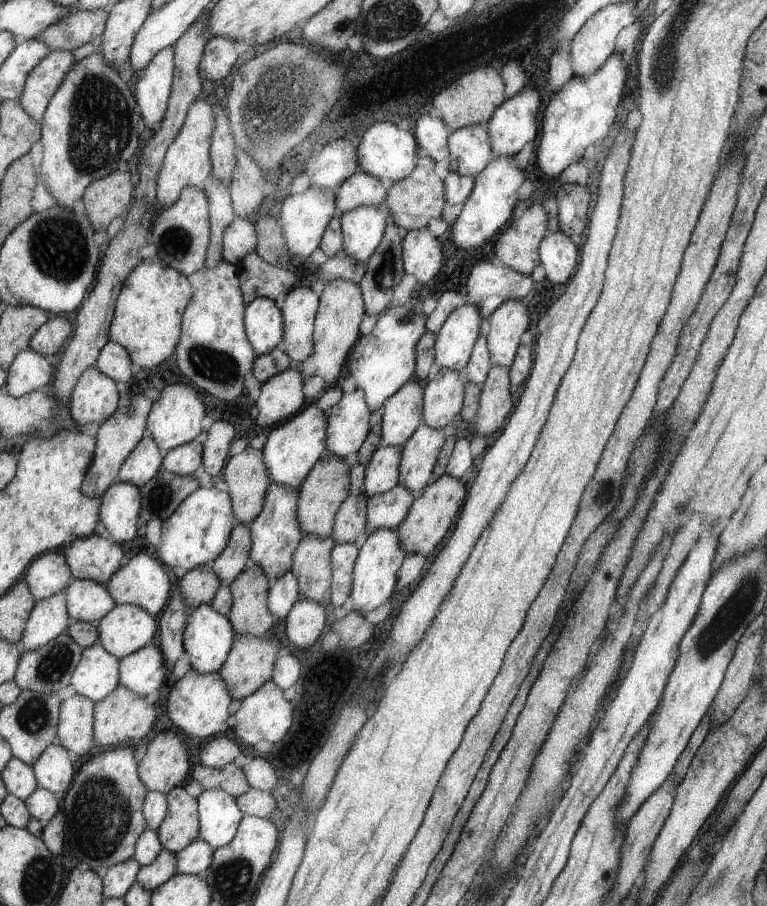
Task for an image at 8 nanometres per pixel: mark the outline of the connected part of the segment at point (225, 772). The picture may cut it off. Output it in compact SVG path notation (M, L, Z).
M235 761L219 769L213 769L202 764L194 767L194 780L198 780L204 790L220 789L238 798L251 789L245 771Z

